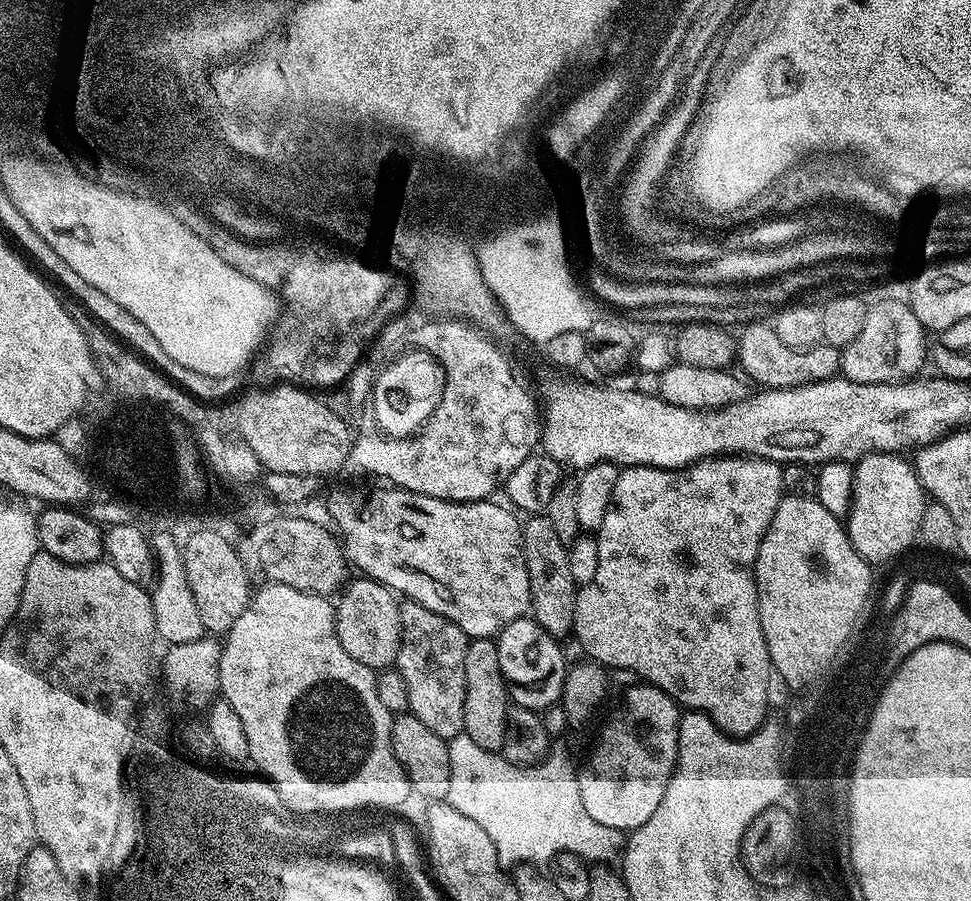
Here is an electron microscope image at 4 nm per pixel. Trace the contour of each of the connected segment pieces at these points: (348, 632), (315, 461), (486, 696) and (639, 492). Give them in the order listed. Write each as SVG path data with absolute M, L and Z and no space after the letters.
M367 578L356 579L360 580L353 579L343 589L339 597L340 604L338 600L335 605L338 642L342 642L342 650L346 650L354 662L362 662L362 666L373 670L391 668L398 658L402 638L401 601L397 593L384 584L377 584Z
M280 383L273 388L252 390L252 393L240 404L240 413L235 413L234 421L238 424L242 438L247 446L254 450L258 462L268 472L278 472L281 476L306 475L308 472L319 472L322 478L332 468L338 472L348 463L352 452L353 433L348 433L348 424L340 416L335 416L322 401L319 395L295 384Z
M492 638L469 639L466 650L466 702L464 703L463 735L474 738L487 752L499 753L508 738L508 684L498 666L498 646Z
M721 456L719 458L709 458L700 460L696 464L689 464L687 468L651 468L650 466L638 466L637 468L624 468L620 473L617 484L614 486L614 494L610 506L606 510L606 518L602 522L599 532L595 533L594 539L598 546L598 571L594 573L594 578L589 584L583 585L576 593L576 609L574 610L574 620L572 632L576 640L589 652L591 659L597 665L608 670L620 669L622 671L632 671L641 681L652 684L655 688L660 688L672 700L680 705L681 709L693 712L704 712L715 724L727 732L729 736L734 736L734 680L736 680L736 658L742 658L742 618L754 618L754 598L758 598L756 593L756 559L758 558L758 546L774 518L774 510L778 510L780 501L784 499L786 489L784 486L784 470L781 465L775 464L772 460L762 460L759 458L745 458L743 456Z

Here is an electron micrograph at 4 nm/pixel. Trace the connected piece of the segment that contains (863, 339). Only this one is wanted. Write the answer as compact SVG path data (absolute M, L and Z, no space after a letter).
M892 300L867 309L860 333L840 354L843 379L859 384L895 384L907 382L921 375L920 367L930 352L929 341L924 341L926 330L918 322L911 303Z

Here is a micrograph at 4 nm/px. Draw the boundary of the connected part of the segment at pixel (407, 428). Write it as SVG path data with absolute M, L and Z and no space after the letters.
M417 348L411 351L399 355L389 368L380 374L373 386L370 400L374 408L372 416L377 427L387 436L415 435L441 404L442 392L445 390L444 367L428 352Z

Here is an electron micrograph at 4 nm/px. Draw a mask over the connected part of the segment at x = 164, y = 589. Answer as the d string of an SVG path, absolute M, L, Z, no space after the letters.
M164 533L151 537L151 549L155 559L156 573L152 584L152 609L155 614L155 626L159 639L166 640L167 645L194 642L203 639L206 629L198 612L193 591L186 579L183 549L179 541Z

